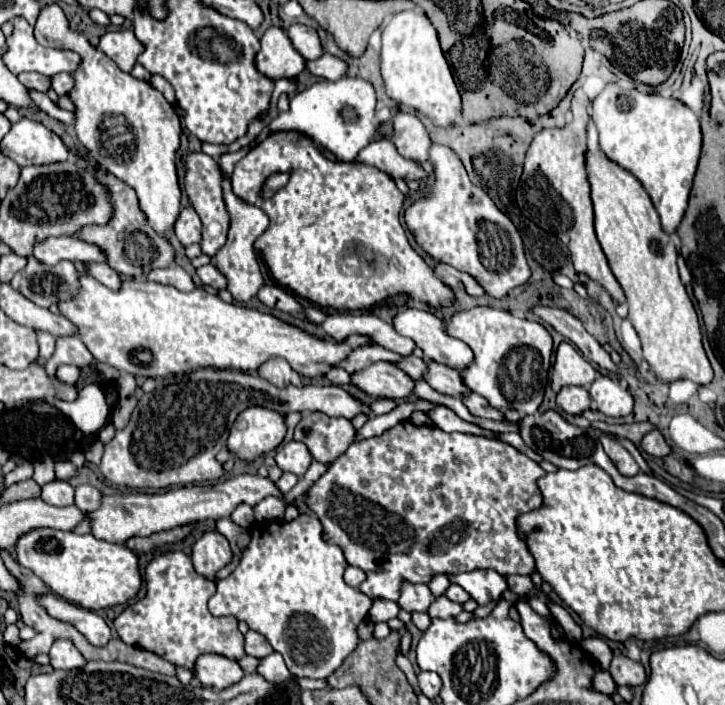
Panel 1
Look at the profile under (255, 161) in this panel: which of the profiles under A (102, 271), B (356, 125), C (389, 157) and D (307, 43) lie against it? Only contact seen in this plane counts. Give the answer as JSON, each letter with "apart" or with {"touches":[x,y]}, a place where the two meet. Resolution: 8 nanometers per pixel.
{"A":"apart","B":{"touches":[266,138]},"C":{"touches":[375,168]},"D":"apart"}

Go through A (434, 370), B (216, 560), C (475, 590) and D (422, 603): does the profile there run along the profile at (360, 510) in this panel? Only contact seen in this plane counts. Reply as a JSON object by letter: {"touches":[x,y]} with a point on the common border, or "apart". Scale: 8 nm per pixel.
{"A":"apart","B":"apart","C":{"touches":[478,568]},"D":{"touches":[410,581]}}

